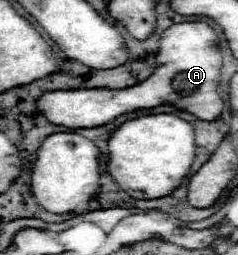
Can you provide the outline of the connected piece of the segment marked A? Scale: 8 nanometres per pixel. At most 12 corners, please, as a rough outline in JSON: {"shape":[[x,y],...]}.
{"shape":[[205,22],[169,26],[155,72],[129,88],[45,92],[69,130],[159,104],[219,118],[221,52]]}

